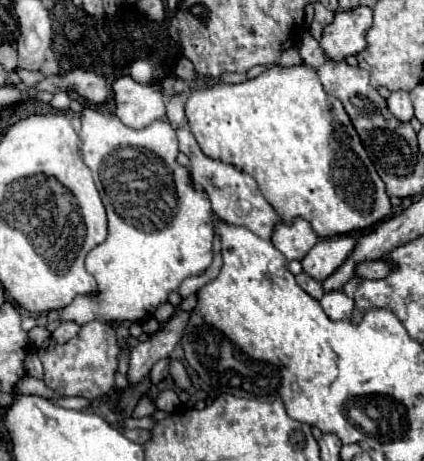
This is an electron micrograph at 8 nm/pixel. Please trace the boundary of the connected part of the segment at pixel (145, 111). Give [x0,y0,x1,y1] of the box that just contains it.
[113,76,165,128]

